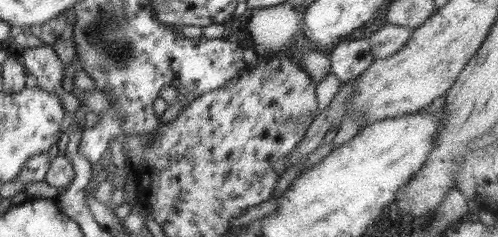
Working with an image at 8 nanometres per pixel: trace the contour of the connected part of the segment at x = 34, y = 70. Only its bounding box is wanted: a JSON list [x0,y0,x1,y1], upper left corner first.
[19,43,82,114]

